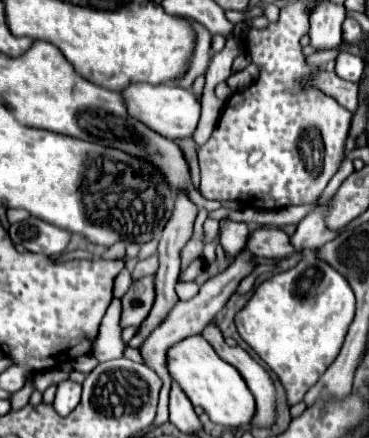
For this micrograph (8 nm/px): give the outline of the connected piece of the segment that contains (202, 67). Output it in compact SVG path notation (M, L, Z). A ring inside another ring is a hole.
M192 20L192 24L194 24L194 28L198 32L198 42L196 42L196 52L194 52L194 58L190 62L188 72L184 74L184 78L176 80L176 84L182 86L182 88L190 88L192 82L194 82L194 78L206 72L206 68L210 64L210 56L212 56L210 54L210 38L212 38L212 34L204 26L200 26L198 22Z

